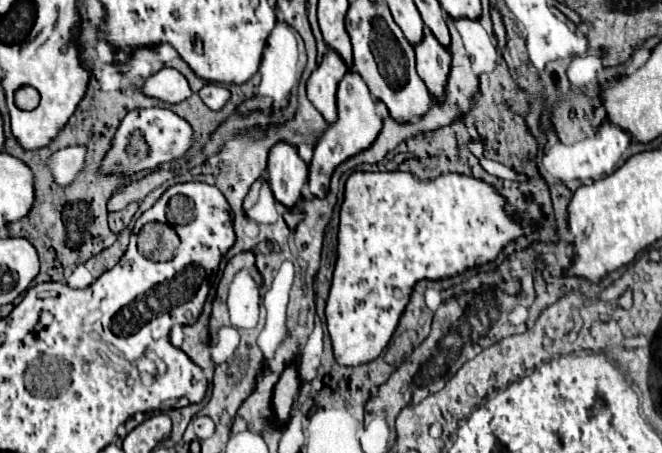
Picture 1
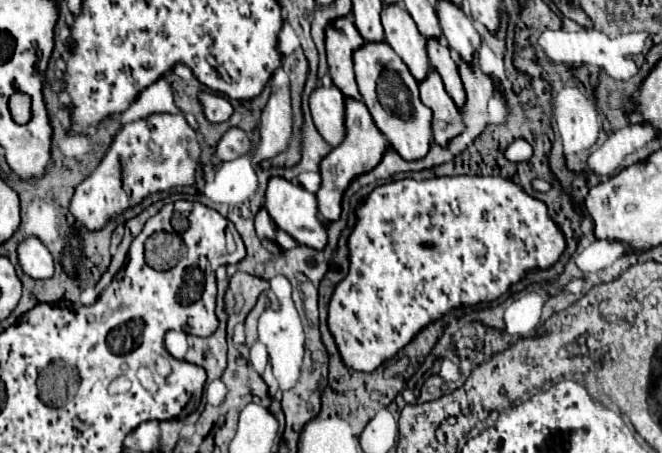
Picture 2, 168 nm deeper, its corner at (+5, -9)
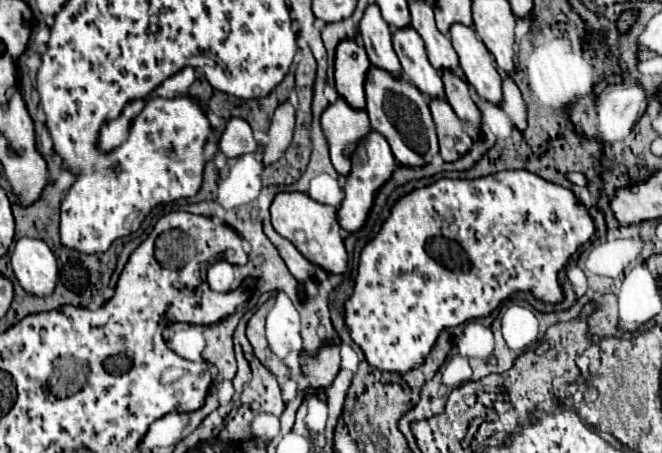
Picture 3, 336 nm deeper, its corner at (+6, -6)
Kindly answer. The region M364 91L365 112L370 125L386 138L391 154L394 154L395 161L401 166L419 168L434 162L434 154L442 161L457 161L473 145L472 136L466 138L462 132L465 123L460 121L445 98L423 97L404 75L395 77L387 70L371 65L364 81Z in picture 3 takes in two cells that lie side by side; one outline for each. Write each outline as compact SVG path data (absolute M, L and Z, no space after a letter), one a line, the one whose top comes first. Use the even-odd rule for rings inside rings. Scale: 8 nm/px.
M371 65L364 81L365 112L373 130L382 134L390 144L391 154L401 166L419 166L434 162L439 156L439 141L429 107L429 99L419 93L418 88L401 75L392 76L387 70Z
M429 97L428 99L437 130L439 158L446 162L457 161L470 149L470 145L473 145L473 138L464 136L462 126L465 126L465 123L456 116L445 98Z

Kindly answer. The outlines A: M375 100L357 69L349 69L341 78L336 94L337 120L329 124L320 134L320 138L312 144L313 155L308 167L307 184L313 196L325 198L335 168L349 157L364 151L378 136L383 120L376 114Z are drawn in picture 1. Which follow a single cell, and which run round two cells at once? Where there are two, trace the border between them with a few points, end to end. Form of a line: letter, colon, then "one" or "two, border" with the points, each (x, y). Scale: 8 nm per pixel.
A: one

